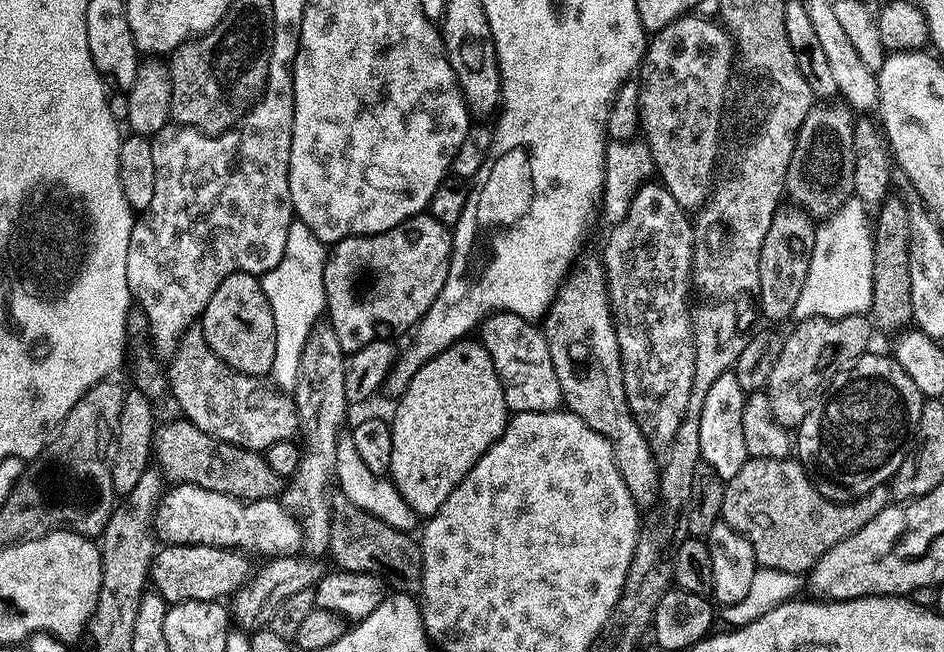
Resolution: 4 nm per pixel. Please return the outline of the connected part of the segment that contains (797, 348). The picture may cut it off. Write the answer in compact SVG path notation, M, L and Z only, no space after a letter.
M864 314L843 316L837 320L815 316L799 321L795 327L789 336L783 337L782 354L778 354L778 362L774 362L774 371L770 373L766 389L774 418L789 430L799 428L806 414L817 407L820 387L835 372L843 373L855 364L859 356L869 351L868 343L872 340L872 332L874 333L873 321Z

